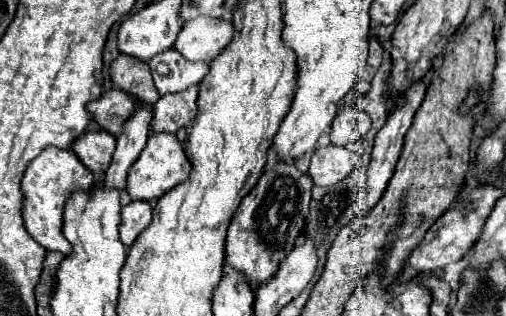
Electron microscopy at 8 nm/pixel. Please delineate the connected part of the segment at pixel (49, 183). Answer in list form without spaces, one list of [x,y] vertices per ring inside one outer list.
[[[45,148],[31,164],[27,164],[23,180],[21,180],[21,192],[23,192],[23,222],[27,228],[27,234],[39,242],[45,250],[55,250],[61,254],[71,252],[71,244],[65,240],[61,232],[63,224],[63,204],[71,196],[73,190],[89,190],[95,186],[95,176],[89,172],[71,150],[63,148]]]

